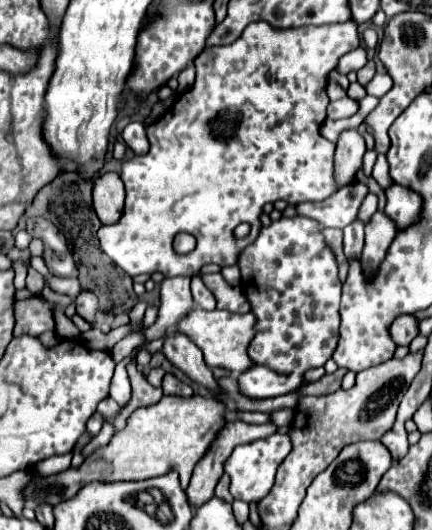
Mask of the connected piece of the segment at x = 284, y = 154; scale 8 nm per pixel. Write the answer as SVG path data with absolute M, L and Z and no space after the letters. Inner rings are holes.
M353 19L345 21L345 23L329 23L329 25L319 25L319 27L299 27L299 29L271 29L271 25L259 21L259 23L251 23L243 35L231 43L231 45L221 45L221 47L211 47L211 49L205 49L197 59L195 59L195 67L197 67L197 79L191 87L191 91L185 91L181 93L177 99L175 99L175 107L167 109L159 121L151 123L147 127L147 137L149 137L149 143L151 143L151 149L147 155L141 155L141 157L129 157L125 163L123 163L123 171L121 171L121 179L125 183L125 189L127 189L127 199L125 199L125 209L123 209L123 215L117 223L111 223L111 225L103 225L99 231L97 231L97 237L99 237L100 249L107 257L111 257L111 261L121 267L125 273L129 273L131 277L135 275L141 275L141 273L155 273L155 271L161 271L165 277L193 277L199 273L199 269L207 263L217 263L221 267L227 267L227 265L235 265L239 261L239 255L245 247L249 247L259 231L261 231L261 215L263 215L263 205L265 203L275 203L279 199L287 201L287 203L303 203L303 201L323 201L327 197L331 197L333 193L339 191L339 183L335 179L335 171L333 171L333 155L335 155L335 143L327 141L321 133L319 133L319 127L321 123L325 121L325 107L329 103L329 97L325 93L325 87L327 87L327 73L331 69L337 67L339 59L357 49L361 45L361 37L359 37L359 31L357 31L357 23ZM239 223L249 223L251 225L251 233L243 239L235 239L233 237L233 229L239 225ZM179 231L185 231L185 233L191 233L195 239L197 239L197 247L191 251L191 253L185 253L185 255L179 255L173 251L171 243L173 243L173 237L179 233Z

